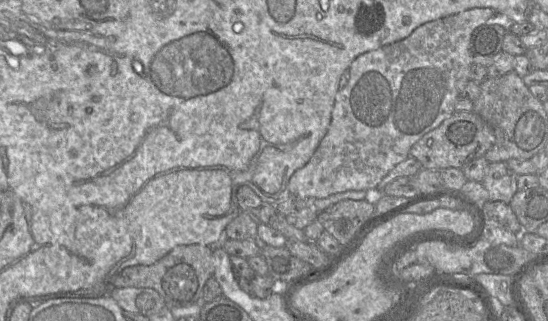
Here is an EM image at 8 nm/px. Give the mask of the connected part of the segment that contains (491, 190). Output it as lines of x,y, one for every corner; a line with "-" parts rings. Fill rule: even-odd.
506,162
489,163
482,181
488,192
489,201
509,204
517,189
517,175

